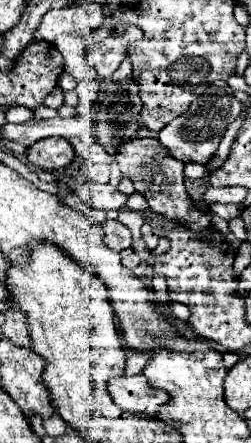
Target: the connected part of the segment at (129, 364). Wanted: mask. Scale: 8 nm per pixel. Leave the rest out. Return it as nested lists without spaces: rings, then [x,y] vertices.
[[[133,353],[126,359],[125,376],[134,376],[140,374],[146,363],[148,363],[149,356],[144,354]]]

